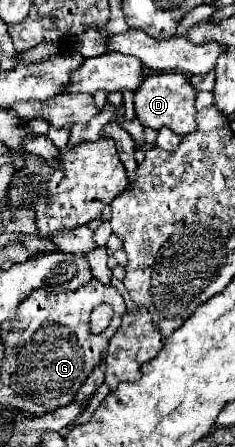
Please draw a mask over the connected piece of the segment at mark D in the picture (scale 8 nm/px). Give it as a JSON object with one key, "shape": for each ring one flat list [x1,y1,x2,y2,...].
{"shape":[[169,72,169,74,151,74,135,90,135,114,145,128,159,130,167,126,179,136,195,132,195,88,189,84,187,76]]}

